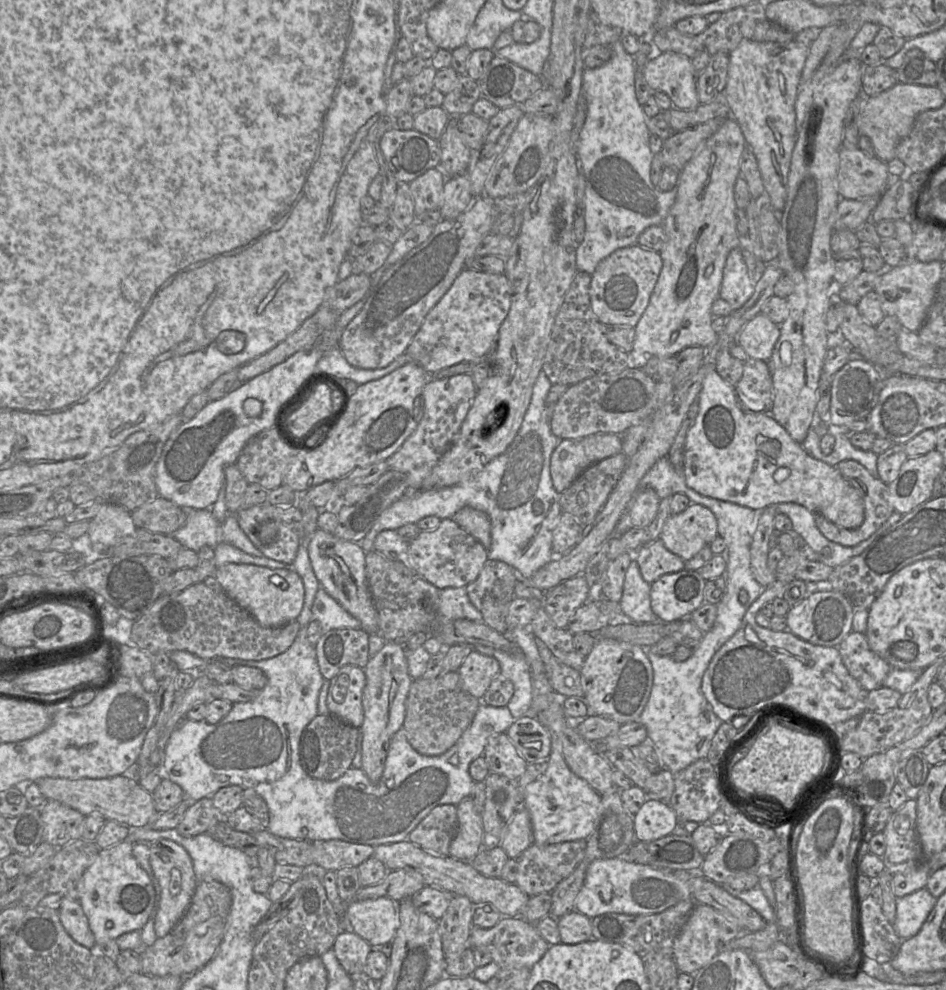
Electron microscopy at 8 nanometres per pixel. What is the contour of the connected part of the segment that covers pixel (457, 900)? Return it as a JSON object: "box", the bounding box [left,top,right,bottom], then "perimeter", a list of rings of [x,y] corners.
{"box":[438,895,473,960],"perimeter":[[[454,895],[446,912],[438,921],[445,958],[455,960],[469,947],[473,916],[473,902],[467,897]]]}

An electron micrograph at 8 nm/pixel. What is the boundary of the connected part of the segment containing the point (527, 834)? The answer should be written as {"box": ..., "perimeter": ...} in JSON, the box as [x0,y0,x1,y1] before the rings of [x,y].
{"box":[499,806,534,859],"perimeter":[[[521,806],[505,829],[504,837],[499,846],[509,858],[514,859],[532,843],[534,841],[530,814],[524,806]]]}

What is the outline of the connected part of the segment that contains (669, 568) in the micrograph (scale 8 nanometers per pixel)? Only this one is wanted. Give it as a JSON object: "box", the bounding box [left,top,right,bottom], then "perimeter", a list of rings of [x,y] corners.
{"box":[635,538,685,584],"perimeter":[[[659,538],[641,546],[635,552],[635,561],[643,579],[649,584],[664,574],[679,572],[685,568],[685,561],[670,552]]]}

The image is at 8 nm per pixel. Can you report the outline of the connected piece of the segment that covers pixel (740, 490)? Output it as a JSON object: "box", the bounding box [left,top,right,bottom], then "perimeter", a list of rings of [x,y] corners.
{"box":[684,371,864,528],"perimeter":[[[711,371],[704,379],[702,389],[697,398],[698,414],[688,429],[685,441],[684,478],[686,485],[703,496],[715,498],[726,502],[738,504],[753,510],[764,510],[768,507],[776,507],[780,503],[792,502],[806,507],[815,514],[821,514],[827,520],[843,528],[858,528],[864,521],[864,501],[860,492],[852,486],[839,472],[829,464],[810,456],[802,444],[794,441],[788,432],[773,418],[771,414],[748,412],[739,405],[734,386],[725,382],[716,371]]]}

